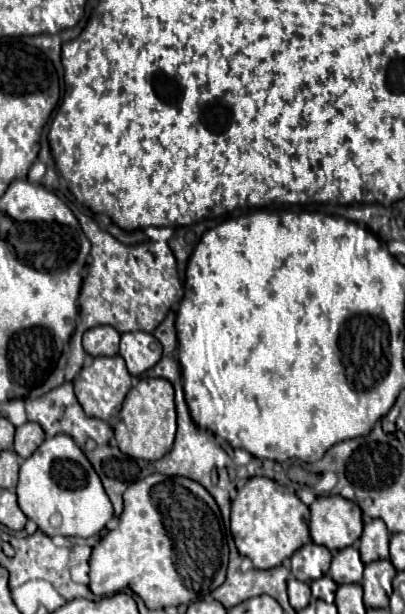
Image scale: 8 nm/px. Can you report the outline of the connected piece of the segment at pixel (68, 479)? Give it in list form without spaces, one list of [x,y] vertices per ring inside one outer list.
[[[64,433],[48,437],[28,459],[20,463],[16,495],[22,513],[48,537],[92,537],[102,531],[114,515],[98,473],[78,443]]]

